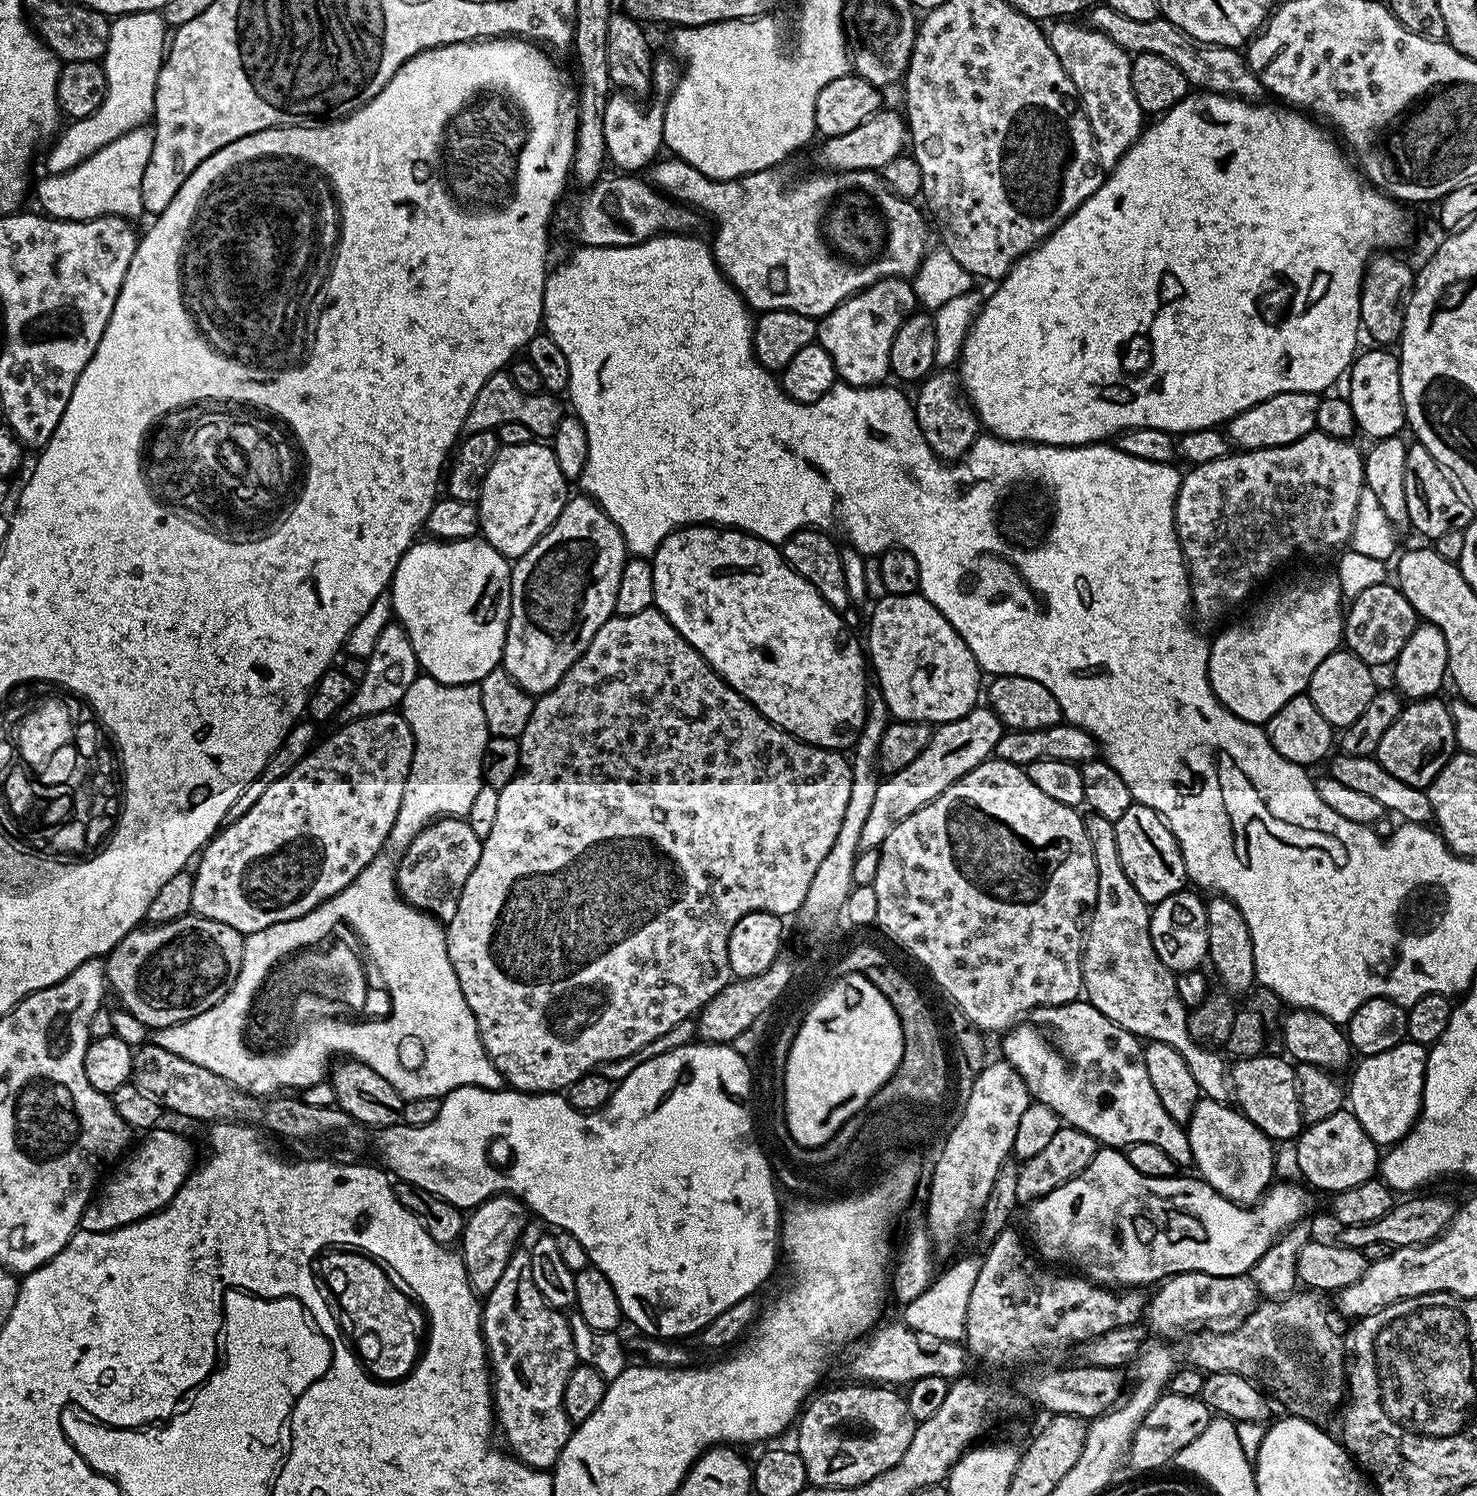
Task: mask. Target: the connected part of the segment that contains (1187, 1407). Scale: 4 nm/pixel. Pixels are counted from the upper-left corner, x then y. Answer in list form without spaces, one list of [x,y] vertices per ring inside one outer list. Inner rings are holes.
[[[1171,1390],[1165,1391],[1159,1398],[1158,1402],[1153,1406],[1153,1408],[1148,1411],[1146,1414],[1146,1418],[1142,1418],[1136,1426],[1136,1431],[1132,1434],[1132,1442],[1131,1445],[1126,1453],[1126,1464],[1129,1464],[1130,1467],[1133,1468],[1136,1472],[1148,1472],[1144,1474],[1152,1474],[1152,1471],[1155,1470],[1156,1467],[1159,1466],[1160,1463],[1163,1462],[1164,1456],[1168,1462],[1172,1462],[1177,1454],[1179,1454],[1180,1451],[1185,1450],[1186,1446],[1190,1445],[1190,1442],[1193,1442],[1194,1439],[1198,1438],[1200,1434],[1204,1430],[1206,1430],[1207,1426],[1211,1421],[1213,1420],[1214,1412],[1213,1409],[1209,1406],[1207,1402],[1205,1402],[1204,1399],[1202,1399],[1200,1396],[1195,1396],[1194,1398],[1182,1398],[1182,1394],[1174,1394]]]

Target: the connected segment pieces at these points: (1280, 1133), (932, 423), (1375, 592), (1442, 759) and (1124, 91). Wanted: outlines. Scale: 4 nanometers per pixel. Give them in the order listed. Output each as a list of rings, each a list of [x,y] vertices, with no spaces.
[[[1283,1055],[1255,1056],[1237,1059],[1235,1063],[1230,1068],[1230,1092],[1234,1100],[1236,1096],[1235,1107],[1271,1141],[1295,1141],[1306,1124],[1300,1110],[1300,1089],[1295,1067]]]
[[[940,368],[929,373],[921,381],[919,388],[917,396],[914,396],[914,411],[927,445],[945,463],[961,461],[980,435],[980,423],[963,394],[959,375],[951,369]]]
[[[1368,582],[1365,583],[1362,592],[1352,598],[1347,605],[1342,640],[1347,651],[1362,658],[1362,662],[1366,662],[1369,666],[1391,665],[1398,658],[1402,646],[1406,646],[1406,638],[1414,634],[1417,623],[1418,617],[1414,606],[1406,602],[1406,598],[1395,583]]]
[[[1429,698],[1409,703],[1401,711],[1400,716],[1382,734],[1382,742],[1378,742],[1375,759],[1398,782],[1406,782],[1415,788],[1427,789],[1429,784],[1438,778],[1438,770],[1450,762],[1450,758],[1458,750],[1456,742],[1456,727],[1452,721],[1452,709],[1446,703],[1443,704],[1440,698]]]
[[[1076,22],[1053,23],[1046,35],[1054,54],[1058,54],[1058,62],[1062,62],[1066,74],[1074,82],[1080,103],[1084,105],[1097,161],[1101,169],[1110,170],[1138,139],[1146,124],[1145,113],[1140,111],[1138,98],[1134,98],[1132,60],[1129,53],[1106,34],[1083,23],[1072,23]]]

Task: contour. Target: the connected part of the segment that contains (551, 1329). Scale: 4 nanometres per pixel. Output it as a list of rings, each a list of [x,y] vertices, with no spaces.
[[[528,1250],[513,1252],[506,1262],[506,1270],[502,1270],[502,1275],[498,1277],[494,1290],[490,1290],[483,1301],[482,1327],[484,1347],[488,1350],[494,1415],[499,1431],[504,1431],[503,1443],[520,1463],[528,1464],[531,1468],[552,1470],[574,1431],[573,1421],[568,1419],[564,1409],[562,1394],[566,1390],[566,1378],[570,1378],[578,1363],[578,1341],[572,1337],[572,1328],[564,1317],[567,1315],[561,1309],[550,1306],[546,1298],[538,1294],[538,1286],[534,1286],[534,1274],[530,1271],[531,1257],[532,1253]]]

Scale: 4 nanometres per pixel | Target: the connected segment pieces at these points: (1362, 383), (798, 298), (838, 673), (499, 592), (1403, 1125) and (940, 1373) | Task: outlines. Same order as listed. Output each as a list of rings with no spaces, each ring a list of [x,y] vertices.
[[[1372,346],[1369,349],[1369,352],[1361,351],[1350,365],[1350,371],[1346,376],[1346,381],[1348,380],[1346,399],[1354,410],[1357,429],[1361,433],[1365,432],[1370,438],[1369,441],[1375,442],[1391,436],[1400,436],[1405,431],[1406,421],[1399,355],[1384,346]]]
[[[672,154],[667,158],[657,159],[647,169],[647,179],[677,204],[691,206],[704,214],[709,212],[716,219],[716,241],[710,244],[712,257],[744,303],[757,313],[786,310],[823,318],[843,300],[879,280],[887,280],[889,276],[911,277],[924,261],[924,220],[916,204],[896,196],[876,172],[820,170],[817,176],[787,184],[780,177],[781,169],[774,167],[734,176],[731,180],[711,180],[679,156]]]
[[[689,526],[678,528],[656,547],[651,557],[654,570],[654,598],[655,608],[672,623],[674,630],[706,658],[706,662],[714,671],[723,678],[726,683],[738,694],[742,694],[763,716],[772,724],[776,724],[784,732],[791,732],[797,740],[805,744],[814,744],[817,748],[830,748],[833,750],[851,749],[864,725],[864,719],[868,713],[868,676],[864,673],[866,668],[866,652],[858,641],[852,637],[853,629],[844,624],[841,613],[835,612],[823,598],[806,582],[806,578],[799,576],[784,560],[783,551],[777,545],[766,542],[757,536],[751,536],[748,532],[742,532],[735,528],[723,528],[720,526]]]
[[[424,538],[424,541],[422,540],[413,543],[411,548],[405,550],[404,557],[401,558],[396,567],[396,573],[392,575],[390,599],[395,619],[406,630],[406,634],[410,638],[410,646],[414,646],[414,654],[418,658],[421,669],[427,675],[443,684],[479,684],[492,670],[501,667],[504,658],[504,643],[506,642],[510,602],[512,601],[512,564],[509,557],[503,556],[497,548],[490,546],[487,540],[483,538],[446,541]]]
[[[1405,1040],[1382,1054],[1363,1057],[1348,1084],[1350,1110],[1377,1147],[1396,1144],[1418,1121],[1423,1111],[1427,1047]]]
[[[903,1322],[881,1323],[863,1337],[860,1349],[852,1356],[852,1372],[864,1382],[879,1382],[884,1386],[907,1386],[918,1378],[946,1378],[949,1382],[961,1379],[968,1368],[970,1353],[960,1340],[934,1338],[934,1334],[915,1332]]]

